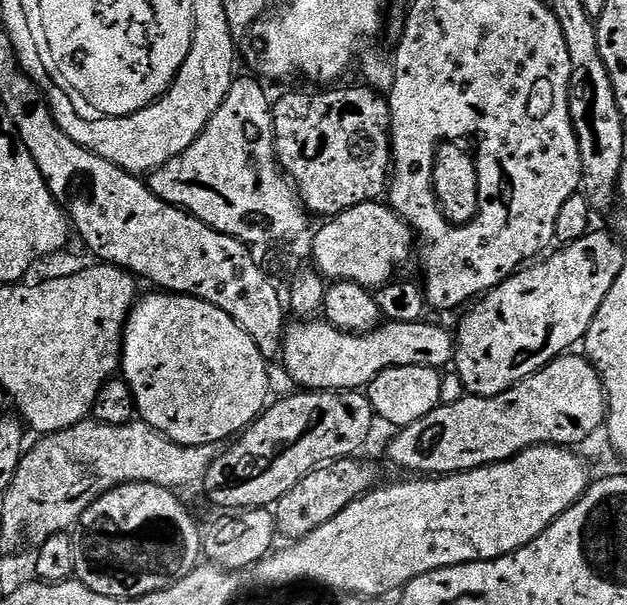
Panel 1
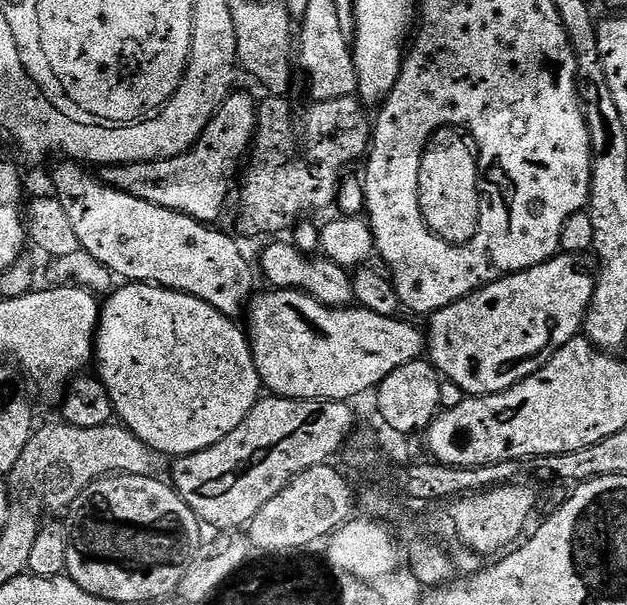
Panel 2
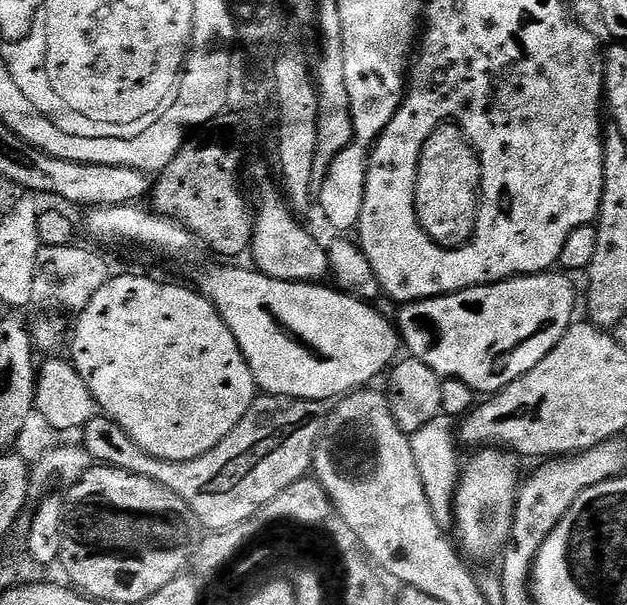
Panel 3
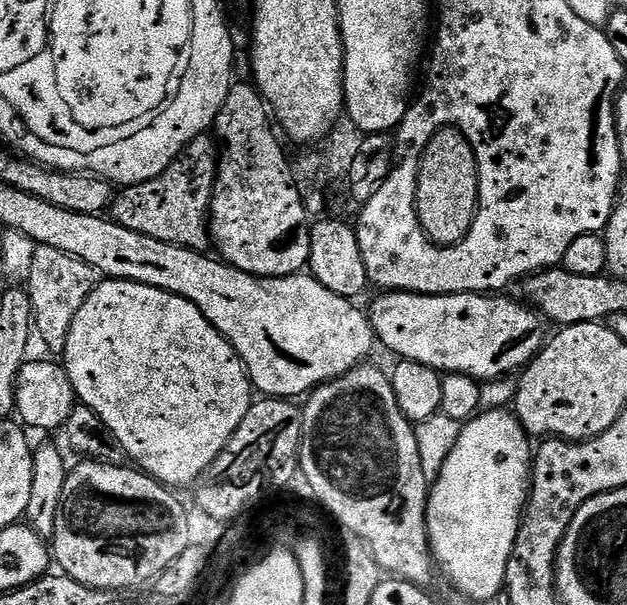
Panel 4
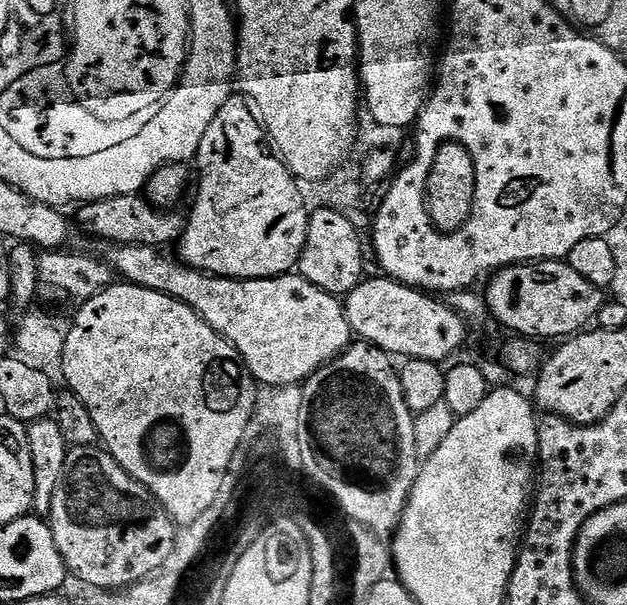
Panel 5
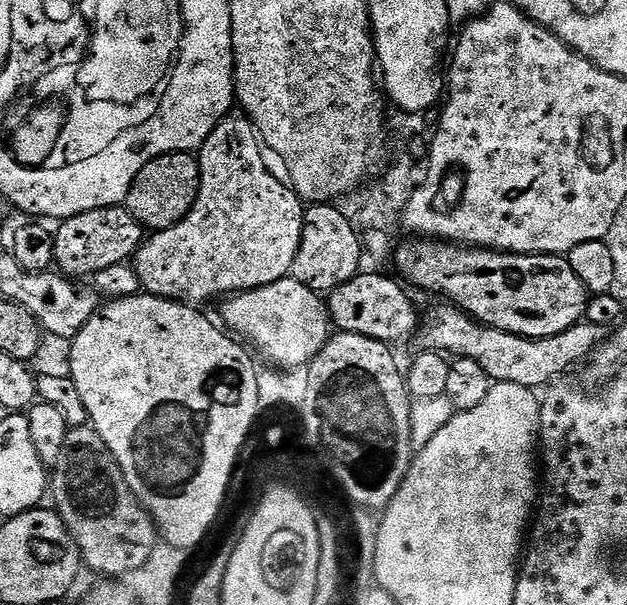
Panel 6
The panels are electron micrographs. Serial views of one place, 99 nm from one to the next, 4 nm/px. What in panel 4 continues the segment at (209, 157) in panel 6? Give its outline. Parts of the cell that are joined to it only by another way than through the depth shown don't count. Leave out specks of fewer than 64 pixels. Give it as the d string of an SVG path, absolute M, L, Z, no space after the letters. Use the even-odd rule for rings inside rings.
M248 82L233 83L214 125L218 167L216 189L212 191L210 240L220 251L218 256L223 263L255 276L295 276L308 268L310 258L310 217L300 196L293 165L288 165L288 156L280 145L281 137L278 132L276 137L275 131L270 109L259 90Z

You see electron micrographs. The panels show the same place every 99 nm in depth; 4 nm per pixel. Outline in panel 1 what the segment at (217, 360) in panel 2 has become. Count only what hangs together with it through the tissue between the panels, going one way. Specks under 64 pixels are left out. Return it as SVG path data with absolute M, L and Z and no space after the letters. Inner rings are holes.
M163 290L153 293L132 305L132 313L124 324L124 350L120 354L122 379L132 392L139 419L182 446L231 441L250 427L270 403L269 361L254 346L254 338L218 306Z

